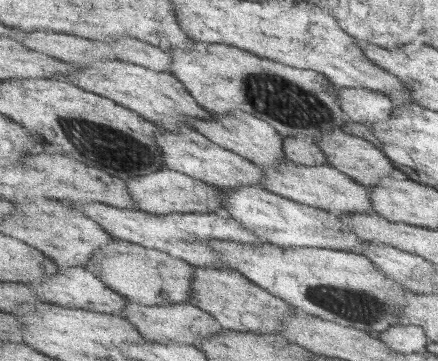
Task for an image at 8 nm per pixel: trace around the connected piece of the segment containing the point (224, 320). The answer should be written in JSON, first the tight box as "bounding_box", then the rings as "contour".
{"bounding_box":[188,266,298,334],"contour":[[[196,266],[196,269],[193,275],[193,292],[188,302],[211,313],[224,329],[266,334],[282,333],[283,321],[298,310],[291,303],[254,284],[238,270],[200,266]]]}

